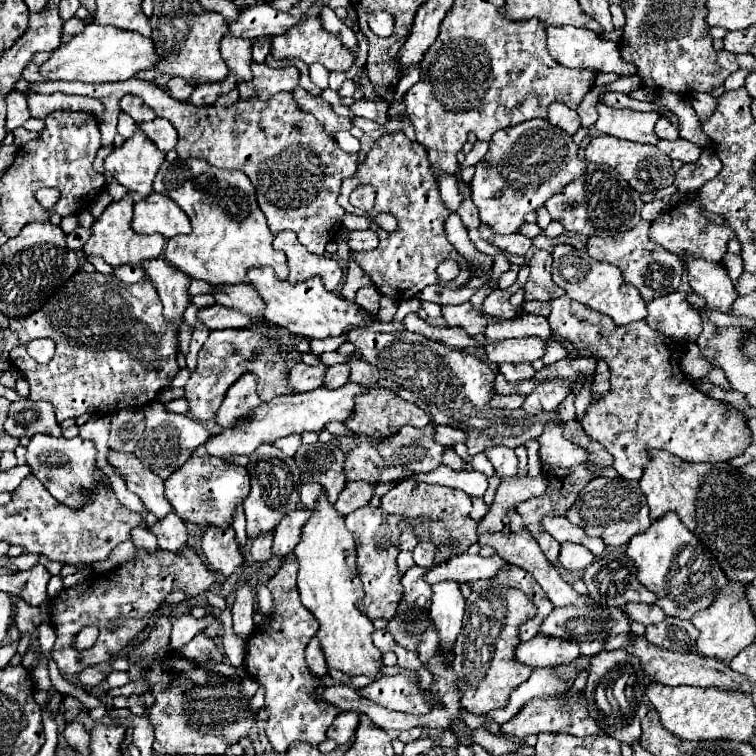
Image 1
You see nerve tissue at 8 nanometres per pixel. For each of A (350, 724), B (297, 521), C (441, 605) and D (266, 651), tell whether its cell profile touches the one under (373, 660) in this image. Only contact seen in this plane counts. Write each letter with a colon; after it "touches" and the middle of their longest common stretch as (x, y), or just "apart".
A: apart
B: touches (301, 533)
C: apart
D: touches (301, 600)

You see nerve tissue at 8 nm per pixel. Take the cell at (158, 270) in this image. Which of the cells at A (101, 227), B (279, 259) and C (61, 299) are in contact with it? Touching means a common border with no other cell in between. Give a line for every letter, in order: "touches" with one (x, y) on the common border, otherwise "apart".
A: touches (150, 259)
B: touches (175, 267)
C: touches (162, 305)

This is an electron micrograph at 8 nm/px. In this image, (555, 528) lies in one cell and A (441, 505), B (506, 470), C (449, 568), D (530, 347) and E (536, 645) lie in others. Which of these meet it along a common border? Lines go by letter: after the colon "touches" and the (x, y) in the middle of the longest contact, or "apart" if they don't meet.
A: apart
B: apart
C: apart
D: apart
E: apart

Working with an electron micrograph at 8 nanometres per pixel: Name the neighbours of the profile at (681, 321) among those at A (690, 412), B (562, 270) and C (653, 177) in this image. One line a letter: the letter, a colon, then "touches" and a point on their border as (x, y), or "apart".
A: touches (662, 333)
B: touches (646, 310)
C: apart

